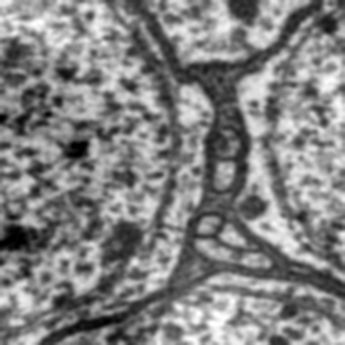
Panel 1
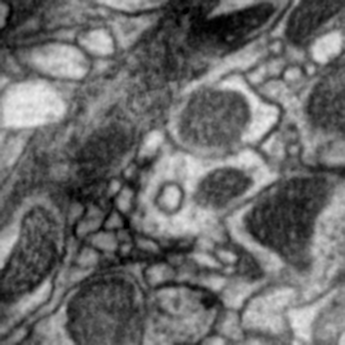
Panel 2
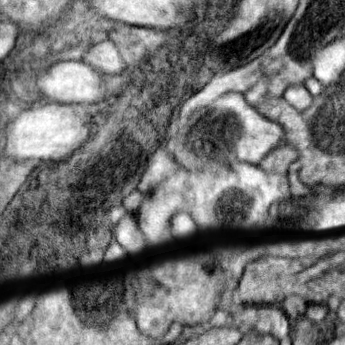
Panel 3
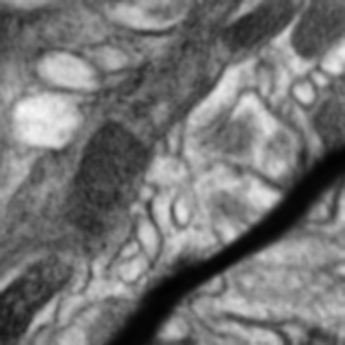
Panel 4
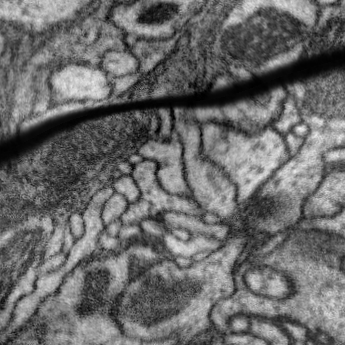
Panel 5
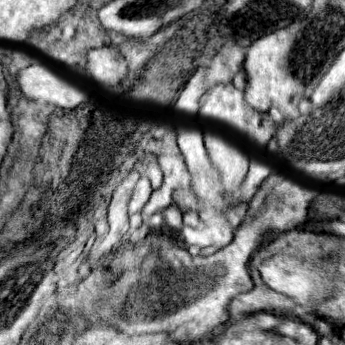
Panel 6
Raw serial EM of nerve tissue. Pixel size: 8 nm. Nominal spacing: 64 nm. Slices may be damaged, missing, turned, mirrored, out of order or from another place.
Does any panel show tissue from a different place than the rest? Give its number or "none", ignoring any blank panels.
1

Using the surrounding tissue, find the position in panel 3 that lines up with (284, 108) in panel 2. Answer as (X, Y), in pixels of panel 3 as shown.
(285, 128)

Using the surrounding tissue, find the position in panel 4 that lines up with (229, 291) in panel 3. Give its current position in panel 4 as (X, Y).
(208, 295)

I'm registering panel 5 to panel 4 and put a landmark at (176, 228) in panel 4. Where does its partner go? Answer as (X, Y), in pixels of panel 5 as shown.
(159, 191)

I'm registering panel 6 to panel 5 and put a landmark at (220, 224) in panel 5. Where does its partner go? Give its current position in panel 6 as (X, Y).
(230, 213)

